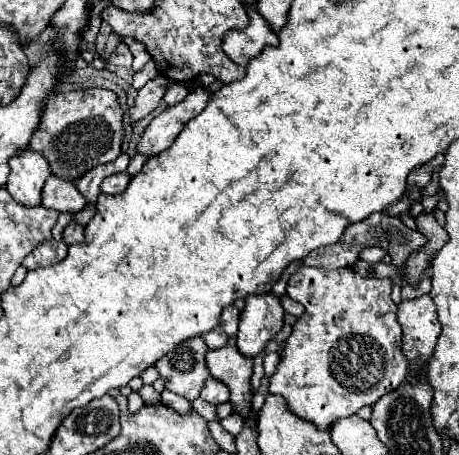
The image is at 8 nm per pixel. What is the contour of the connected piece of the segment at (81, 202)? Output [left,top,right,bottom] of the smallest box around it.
[42,175,86,213]

